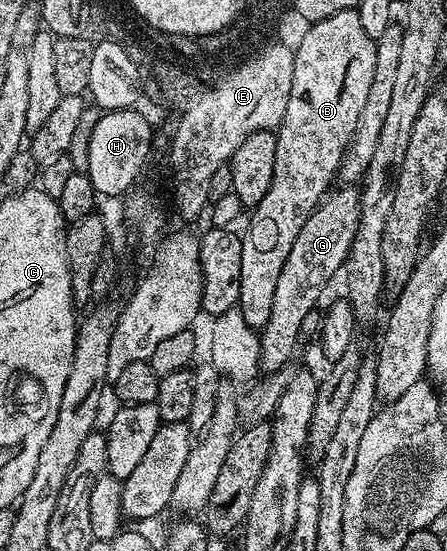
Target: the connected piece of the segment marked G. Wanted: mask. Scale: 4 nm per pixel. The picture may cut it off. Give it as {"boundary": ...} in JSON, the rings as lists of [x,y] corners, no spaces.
{"boundary":[[[343,185],[338,189],[332,190],[305,221],[301,233],[297,233],[297,241],[293,241],[293,249],[289,249],[289,257],[285,257],[281,277],[277,277],[273,309],[269,309],[269,321],[265,321],[257,335],[259,366],[264,372],[282,372],[282,367],[294,357],[307,314],[318,305],[319,298],[323,295],[323,286],[334,275],[340,274],[353,245],[353,237],[357,237],[360,188]]]}

